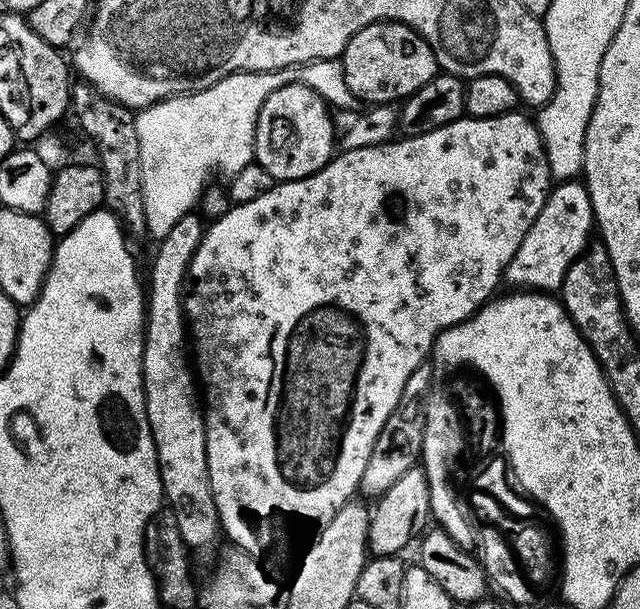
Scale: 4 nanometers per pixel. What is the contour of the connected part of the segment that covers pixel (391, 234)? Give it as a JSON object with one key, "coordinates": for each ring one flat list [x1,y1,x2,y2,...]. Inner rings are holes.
{"coordinates":[[513,110,487,120,461,118,417,136,341,151,333,155,322,170,306,178,273,183,273,188,258,193,253,200,244,200,233,208,231,205,223,215,207,225,188,267,190,283,184,297,184,314,190,333,190,348,194,353,194,372,202,389,210,490,214,494,214,506,218,510,223,535,229,536,239,551,264,558,267,552,284,552,295,544,303,545,313,533,328,524,330,518,334,518,339,508,355,497,352,495,357,495,374,442,378,434,382,434,386,418,394,414,406,378,429,359,432,345,440,333,461,324,493,299,495,288,504,280,507,264,514,258,530,226,534,225,553,184,552,167,548,165,544,140,535,119,531,115,523,116,520,110],[248,224,277,224,280,228,248,228],[288,228,301,228,304,233,292,236],[211,304,217,318,228,323,220,332,224,344,208,344,208,307]]}

